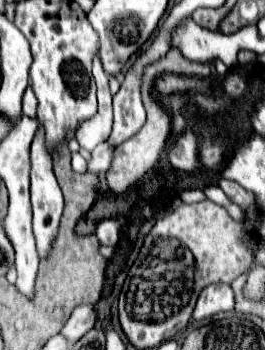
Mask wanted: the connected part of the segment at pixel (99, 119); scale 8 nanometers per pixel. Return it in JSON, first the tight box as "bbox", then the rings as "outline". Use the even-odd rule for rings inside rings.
{"bbox":[77,58,113,150],"outline":[[[99,58],[93,60],[93,78],[97,82],[97,100],[99,110],[93,118],[85,120],[77,130],[77,142],[85,150],[93,150],[97,144],[107,142],[113,128],[113,110],[111,110],[111,94],[109,94],[109,78],[101,68]]]}

